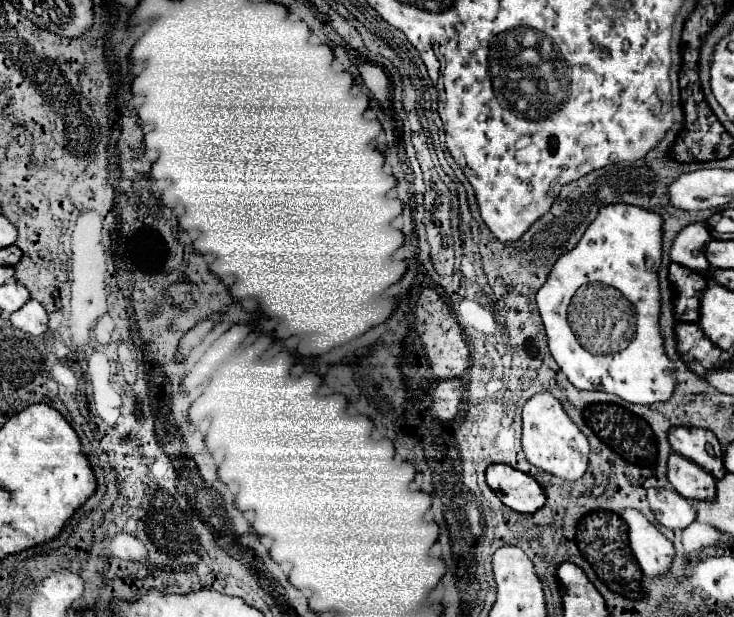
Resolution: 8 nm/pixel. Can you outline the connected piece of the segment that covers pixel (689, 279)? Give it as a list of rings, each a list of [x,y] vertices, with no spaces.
[[[671,264],[669,278],[677,288],[675,298],[675,318],[679,322],[699,322],[701,294],[707,288],[709,276],[685,268],[681,264]]]

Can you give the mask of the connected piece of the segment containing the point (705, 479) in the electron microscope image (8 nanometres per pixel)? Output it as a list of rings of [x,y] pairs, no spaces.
[[[671,454],[669,458],[669,482],[683,498],[689,500],[715,498],[715,478],[711,478],[711,474],[703,474],[699,466],[687,462],[687,458],[679,458],[677,454]]]

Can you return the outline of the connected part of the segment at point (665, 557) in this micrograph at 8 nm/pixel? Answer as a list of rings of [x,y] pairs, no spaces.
[[[629,510],[621,514],[621,518],[627,518],[629,534],[631,534],[631,550],[643,570],[645,576],[657,578],[665,576],[671,570],[671,562],[675,556],[673,542],[663,536],[641,512]]]

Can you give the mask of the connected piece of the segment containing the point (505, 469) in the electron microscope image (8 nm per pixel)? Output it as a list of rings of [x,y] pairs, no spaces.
[[[493,464],[487,470],[487,484],[499,496],[499,500],[515,512],[535,512],[545,504],[545,492],[539,482],[511,466]]]

